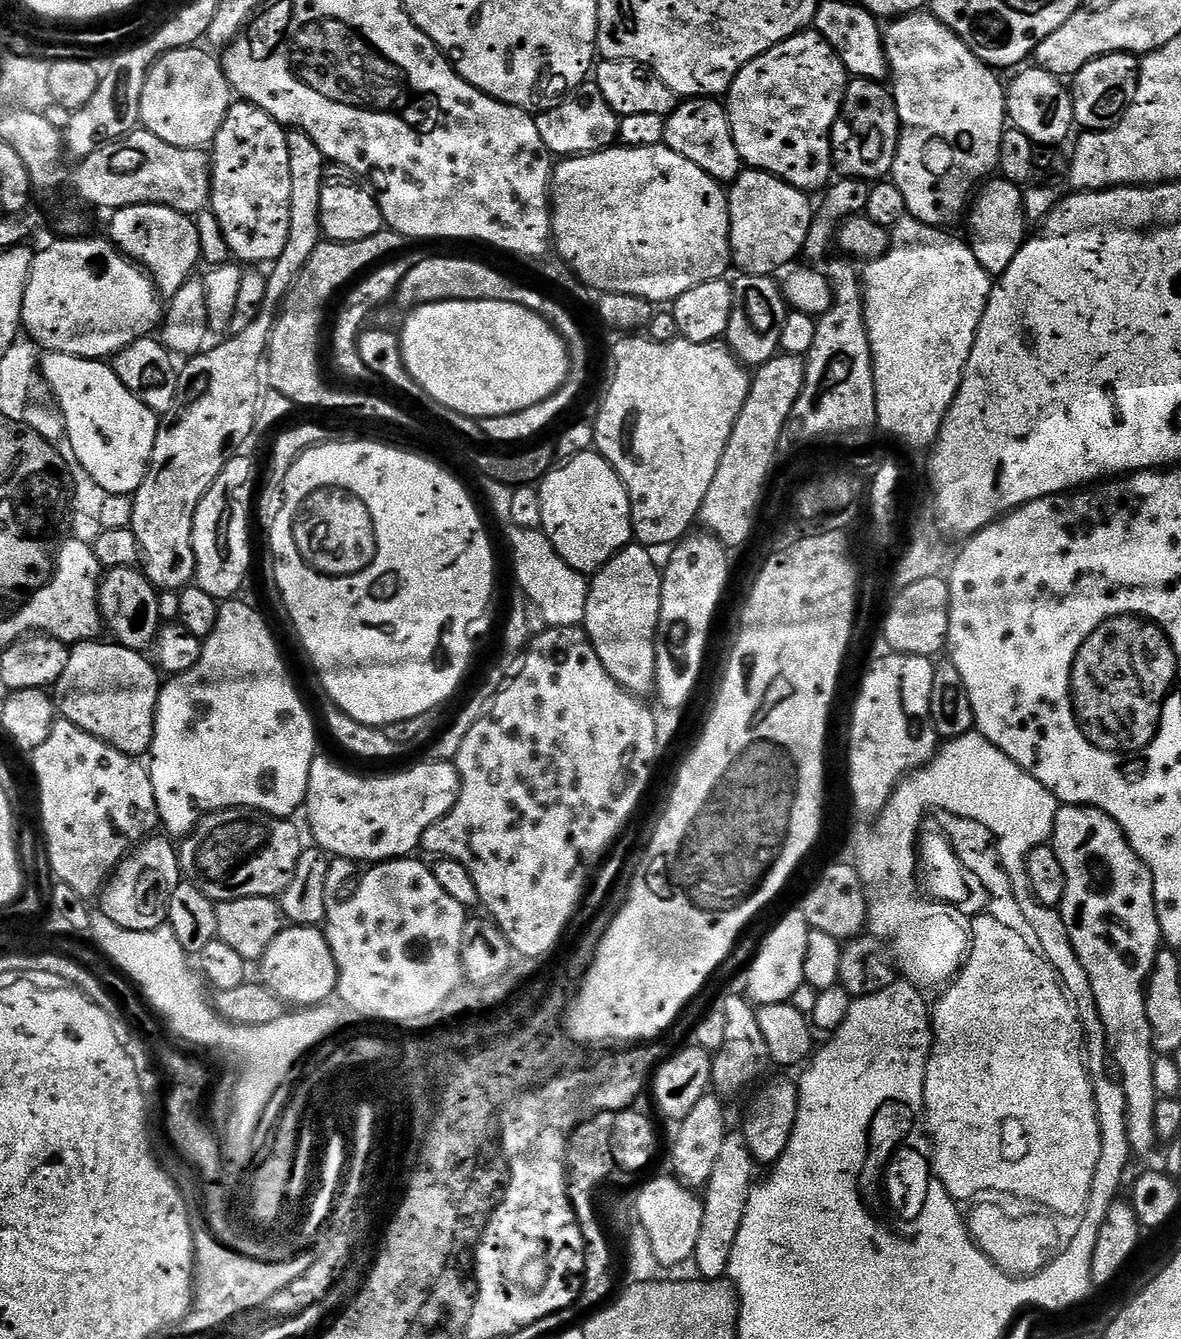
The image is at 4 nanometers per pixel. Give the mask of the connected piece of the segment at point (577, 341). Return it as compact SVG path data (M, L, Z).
M428 256L417 259L415 266L402 278L402 286L396 291L395 307L411 310L421 308L424 304L437 304L443 300L497 300L498 302L514 302L526 306L526 310L536 312L558 335L564 339L573 357L584 356L588 352L588 344L584 341L584 332L580 324L559 304L532 288L523 288L512 280L507 280L496 268L488 264L479 264L476 260L463 260L460 256Z

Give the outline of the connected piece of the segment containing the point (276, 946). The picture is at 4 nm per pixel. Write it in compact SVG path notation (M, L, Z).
M285 926L278 938L266 946L263 956L258 961L259 979L276 995L283 1000L285 1005L297 1004L297 1009L315 1008L317 1004L323 1004L333 999L336 990L336 963L334 954L328 945L328 938L323 931L316 926Z

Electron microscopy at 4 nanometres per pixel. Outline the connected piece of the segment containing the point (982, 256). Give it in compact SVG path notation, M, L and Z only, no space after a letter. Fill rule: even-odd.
M998 176L989 179L978 191L969 209L966 243L979 264L992 277L1000 276L1010 266L1014 256L1027 239L1023 189Z

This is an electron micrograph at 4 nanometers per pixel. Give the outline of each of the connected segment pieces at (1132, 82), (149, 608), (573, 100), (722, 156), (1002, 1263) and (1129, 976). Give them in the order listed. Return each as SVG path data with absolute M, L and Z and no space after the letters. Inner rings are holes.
M1112 52L1086 64L1072 78L1070 91L1074 106L1074 122L1085 131L1102 132L1117 123L1137 90L1140 76L1139 59L1129 52Z
M137 567L109 569L101 579L99 610L101 621L114 634L113 639L126 649L135 652L149 651L156 642L162 627L159 591Z
M595 82L579 84L554 107L541 111L536 116L536 125L538 134L542 134L542 142L546 142L549 152L556 158L600 152L603 148L613 147L620 135L620 117L610 110L610 102L602 98L602 90L598 90Z
M688 98L677 103L675 110L664 122L664 143L674 154L690 158L694 166L706 170L710 178L719 184L731 185L740 177L742 161L738 146L734 146L734 134L730 130L730 118L727 107L716 98Z
M974 1203L967 1205L963 1213L965 1233L986 1254L997 1271L1008 1274L1012 1279L1024 1281L1028 1276L1037 1276L1048 1265L1048 1256L1054 1250L1056 1234L1046 1220L1008 1220L994 1208L982 1208L974 1216Z
M1057 807L1050 846L1058 854L1058 862L1062 862L1064 871L1064 897L1058 905L1058 911L1064 920L1066 934L1070 938L1074 954L1082 970L1086 970L1088 975L1092 997L1096 1003L1096 1013L1100 1015L1100 1024L1104 1028L1107 1055L1120 1071L1118 1083L1124 1090L1128 1107L1128 1113L1124 1116L1124 1123L1128 1125L1128 1141L1137 1157L1144 1156L1158 1144L1154 1126L1154 1110L1158 1099L1152 1064L1154 1049L1144 1001L1148 975L1152 972L1156 953L1162 948L1152 875L1142 862L1142 858L1138 858L1128 839L1124 837L1124 831L1106 813L1099 812L1097 808Z

